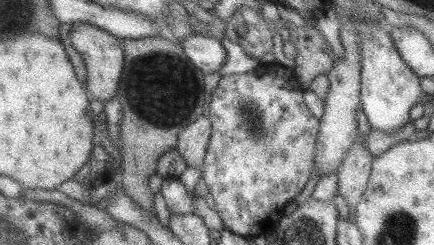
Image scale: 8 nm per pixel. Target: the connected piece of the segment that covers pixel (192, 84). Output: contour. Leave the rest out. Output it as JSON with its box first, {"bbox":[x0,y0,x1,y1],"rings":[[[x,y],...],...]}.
{"bbox":[116,37,205,216],"rings":[[[142,37],[124,40],[123,70],[118,82],[116,96],[120,101],[122,118],[118,127],[118,150],[120,157],[120,174],[118,181],[126,195],[150,216],[156,216],[153,206],[153,194],[148,185],[150,176],[155,173],[156,161],[177,145],[180,131],[201,117],[205,107],[204,74],[192,64],[181,45],[174,43],[170,37]]]}

